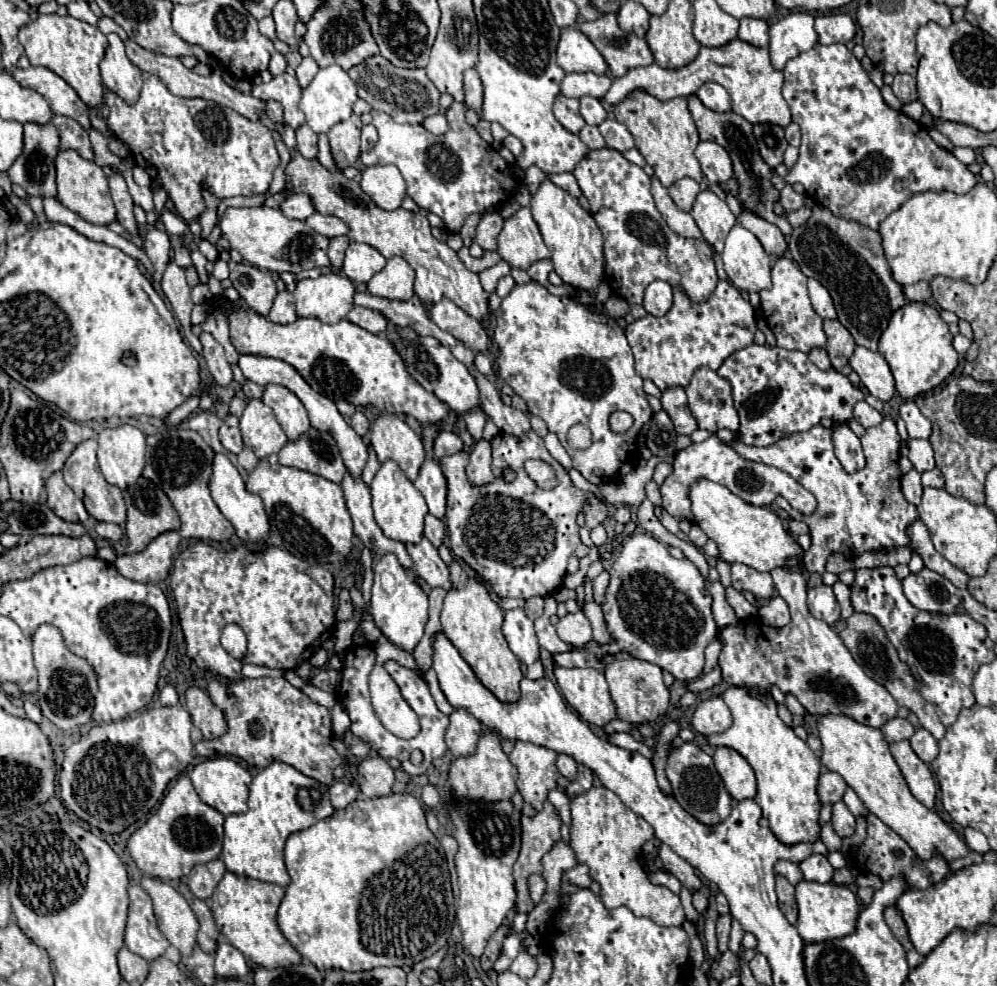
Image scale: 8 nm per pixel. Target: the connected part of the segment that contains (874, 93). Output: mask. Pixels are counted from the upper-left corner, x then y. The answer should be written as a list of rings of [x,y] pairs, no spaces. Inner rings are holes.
[[[817,45],[809,53],[801,53],[785,65],[783,97],[791,109],[793,121],[801,127],[801,147],[797,163],[787,169],[785,177],[773,173],[771,183],[781,191],[787,183],[801,183],[807,195],[831,209],[833,215],[859,221],[871,229],[879,229],[881,221],[897,211],[913,193],[943,191],[967,193],[977,185],[975,175],[949,151],[941,149],[917,121],[905,113],[887,107],[879,89],[869,79],[867,71],[845,45]]]

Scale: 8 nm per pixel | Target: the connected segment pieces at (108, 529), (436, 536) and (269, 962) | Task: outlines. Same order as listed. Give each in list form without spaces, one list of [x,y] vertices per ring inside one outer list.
[[[97,523],[95,531],[109,541],[119,541],[123,537],[123,529],[119,525],[113,525],[113,523]]]
[[[431,513],[425,515],[425,537],[435,545],[439,547],[443,543],[443,537],[445,537],[445,523],[437,517],[433,517]]]
[[[227,871],[225,877],[217,883],[211,897],[211,911],[221,935],[227,937],[227,941],[235,945],[247,959],[267,969],[285,967],[301,961],[301,955],[293,949],[293,945],[289,945],[289,941],[285,941],[285,937],[277,929],[275,917],[283,895],[285,889],[279,885],[241,877]]]

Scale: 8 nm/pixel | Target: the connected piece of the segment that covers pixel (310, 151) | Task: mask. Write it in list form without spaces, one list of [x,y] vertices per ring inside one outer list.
[[[301,125],[297,131],[297,149],[305,159],[315,159],[317,157],[317,135],[309,125]]]

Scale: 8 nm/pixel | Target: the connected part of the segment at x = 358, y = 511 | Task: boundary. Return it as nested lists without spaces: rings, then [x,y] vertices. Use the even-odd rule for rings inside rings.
[[[347,471],[341,481],[341,487],[345,491],[345,501],[347,501],[351,519],[353,519],[355,535],[361,539],[361,543],[377,555],[395,553],[397,559],[401,561],[401,565],[413,567],[413,563],[409,561],[409,555],[405,551],[405,545],[385,537],[381,533],[381,529],[377,527],[377,523],[373,521],[371,495],[369,495],[369,487],[363,483],[363,479],[357,479]]]

